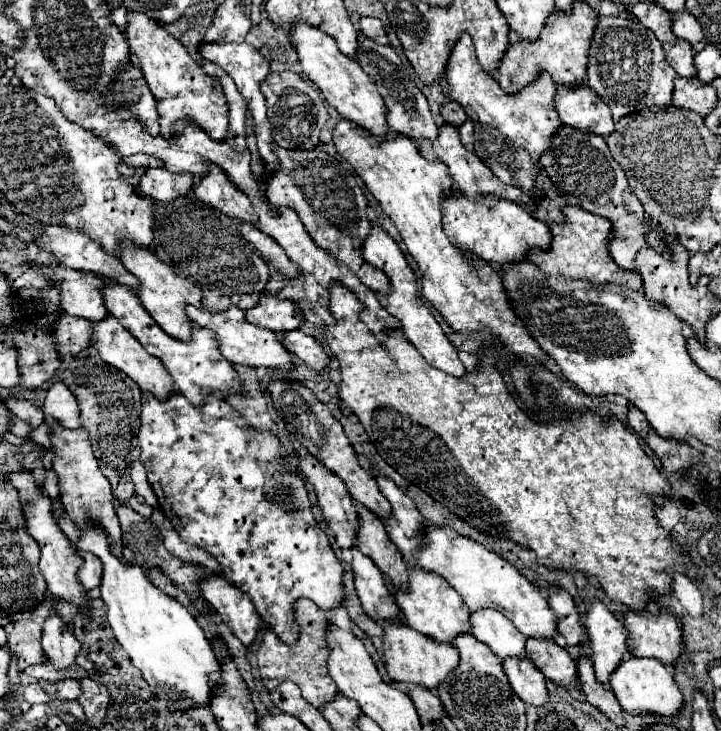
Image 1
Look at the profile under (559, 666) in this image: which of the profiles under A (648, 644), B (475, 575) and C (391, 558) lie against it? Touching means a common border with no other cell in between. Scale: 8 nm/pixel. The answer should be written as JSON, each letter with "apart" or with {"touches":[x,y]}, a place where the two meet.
{"A":"apart","B":{"touches":[540,639]},"C":"apart"}

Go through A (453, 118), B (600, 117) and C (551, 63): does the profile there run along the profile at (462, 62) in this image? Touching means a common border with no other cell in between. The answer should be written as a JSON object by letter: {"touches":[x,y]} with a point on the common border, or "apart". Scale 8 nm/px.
{"A":{"touches":[461,106]},"B":{"touches":[555,107]},"C":{"touches":[524,86]}}

